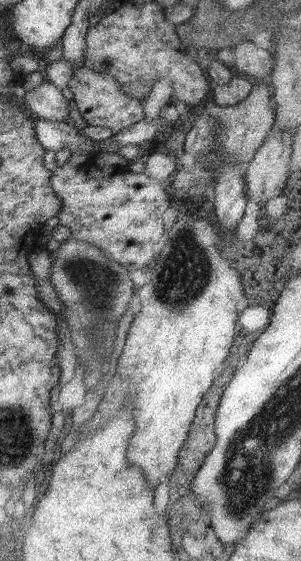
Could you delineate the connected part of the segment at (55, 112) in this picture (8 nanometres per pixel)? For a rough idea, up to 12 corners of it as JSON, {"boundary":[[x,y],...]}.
{"boundary":[[44,80],[21,103],[34,118],[69,122],[69,102]]}

